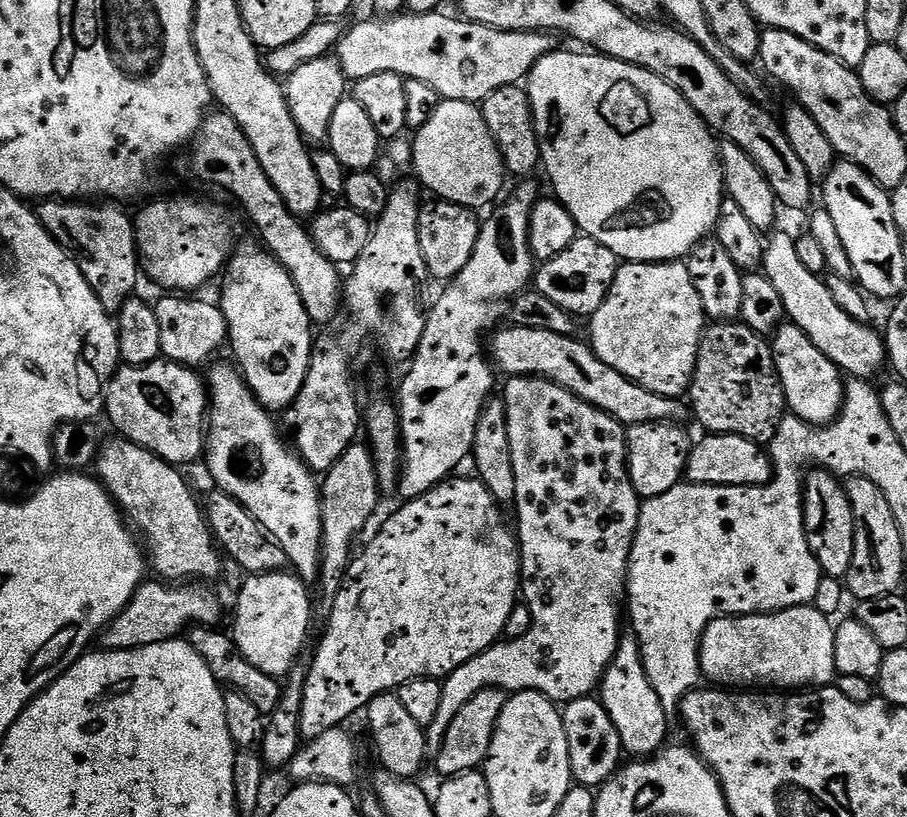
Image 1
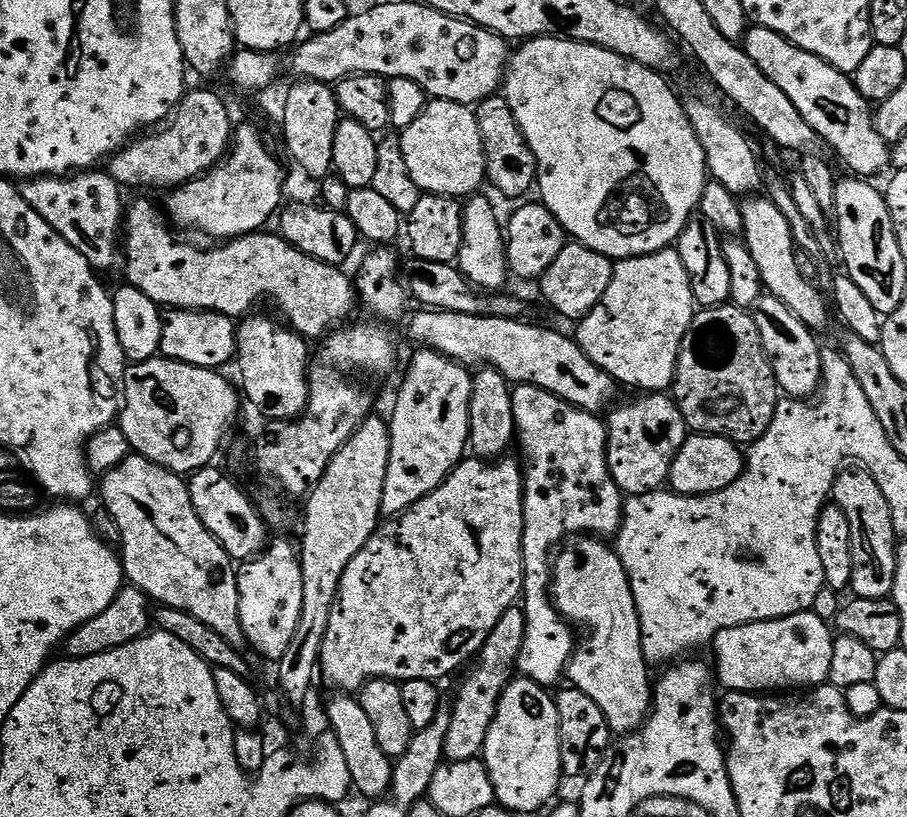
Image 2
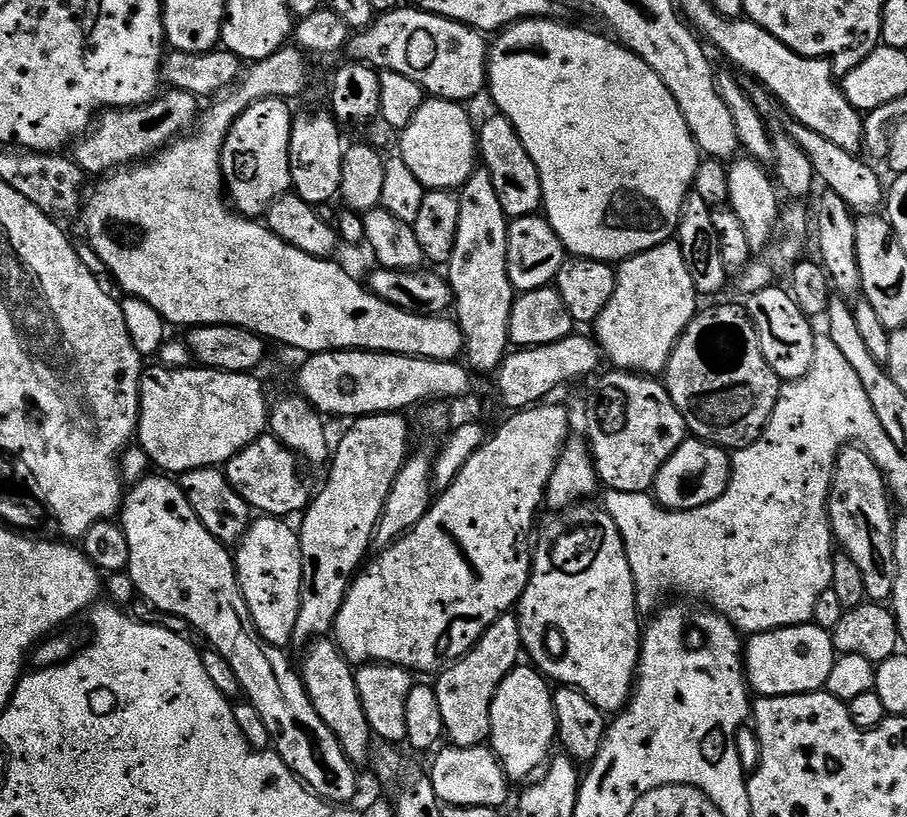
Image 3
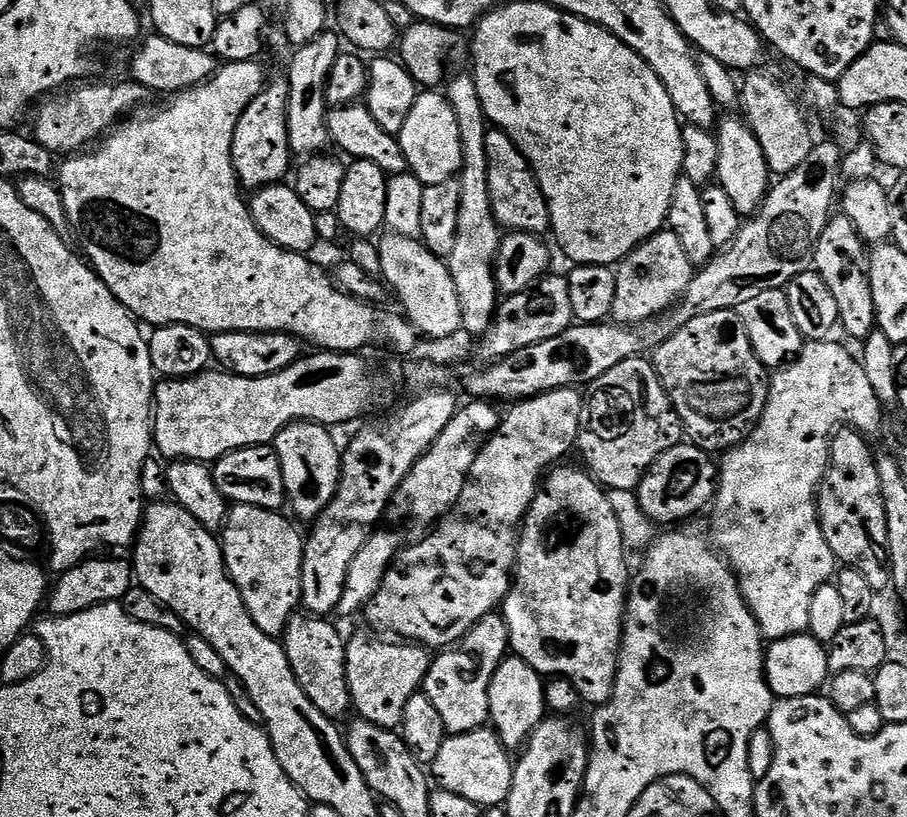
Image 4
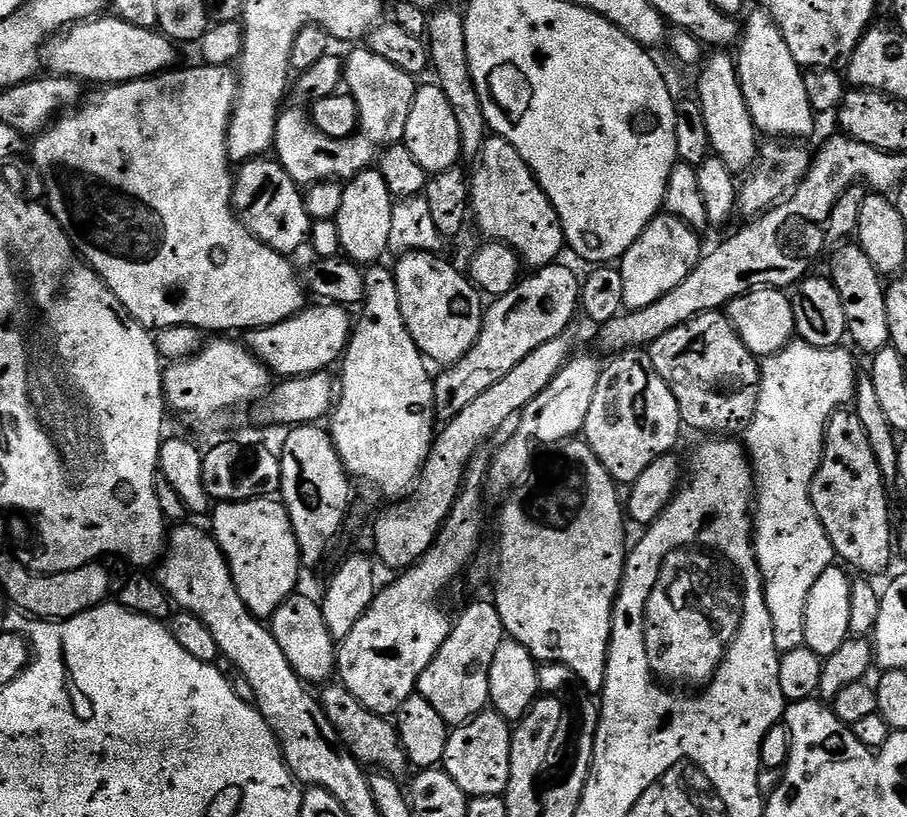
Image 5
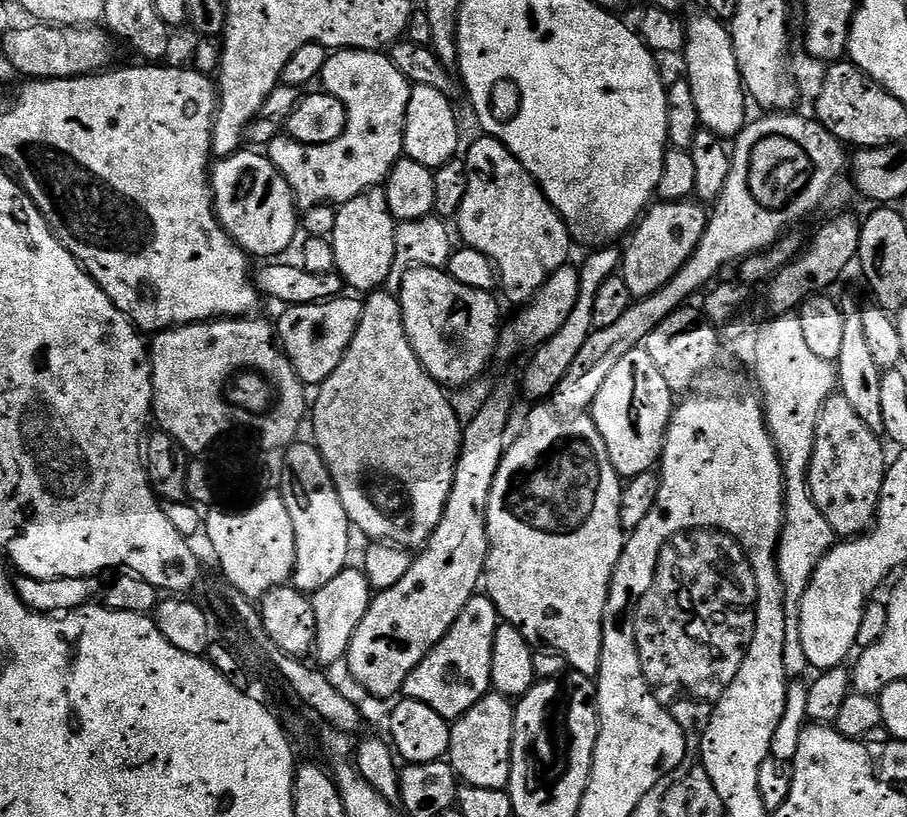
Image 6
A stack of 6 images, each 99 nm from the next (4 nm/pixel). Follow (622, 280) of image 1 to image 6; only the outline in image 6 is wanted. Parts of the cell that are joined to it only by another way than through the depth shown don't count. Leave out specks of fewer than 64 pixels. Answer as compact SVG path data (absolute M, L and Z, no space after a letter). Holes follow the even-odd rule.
M691 199L656 202L645 211L631 233L628 249L625 247L622 252L622 275L634 298L662 290L686 266L706 230L708 217L705 205Z

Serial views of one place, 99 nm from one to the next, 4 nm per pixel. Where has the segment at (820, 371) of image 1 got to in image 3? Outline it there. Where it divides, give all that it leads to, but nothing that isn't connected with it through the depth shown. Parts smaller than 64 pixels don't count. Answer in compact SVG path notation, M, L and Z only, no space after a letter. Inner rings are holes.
M773 286L766 290L758 290L753 296L747 297L746 307L748 316L756 327L760 349L770 366L770 370L774 370L774 374L780 381L787 382L802 378L810 370L810 362L814 362L814 342L816 341L817 333L812 332L812 324L808 321L811 319L800 309L796 299L792 297L791 291L787 287L780 287Z

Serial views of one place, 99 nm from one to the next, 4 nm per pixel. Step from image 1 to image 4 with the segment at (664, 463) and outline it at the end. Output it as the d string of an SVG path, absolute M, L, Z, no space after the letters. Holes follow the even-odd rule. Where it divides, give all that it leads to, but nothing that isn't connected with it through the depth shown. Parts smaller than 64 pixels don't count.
M635 356L618 362L614 370L606 370L602 378L587 385L578 452L584 455L585 462L583 463L587 471L605 489L635 492L640 487L642 478L654 466L656 459L666 454L666 450L681 443L684 435L684 426L680 422L680 416L674 410L651 359Z

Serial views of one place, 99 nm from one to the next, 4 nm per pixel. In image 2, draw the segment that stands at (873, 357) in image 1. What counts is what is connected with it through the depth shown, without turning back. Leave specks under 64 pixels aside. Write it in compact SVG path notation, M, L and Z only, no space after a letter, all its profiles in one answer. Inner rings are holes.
M748 198L743 201L742 204L742 218L744 219L744 230L742 233L742 239L745 244L747 244L748 249L750 250L750 254L754 254L754 262L758 262L758 274L762 274L762 282L765 286L767 295L773 296L774 298L778 298L782 301L786 306L790 306L790 310L792 311L795 316L798 318L802 318L802 322L805 326L813 330L821 330L820 328L824 328L828 324L828 306L830 310L830 304L827 300L824 301L824 296L822 293L819 292L821 289L817 287L813 281L807 280L806 278L802 278L802 270L798 270L798 262L796 261L796 254L797 254L797 246L796 240L790 234L790 222L786 222L786 214L782 214L782 210L778 210L778 206L772 200L767 198L761 198L761 200L756 200L760 198Z

